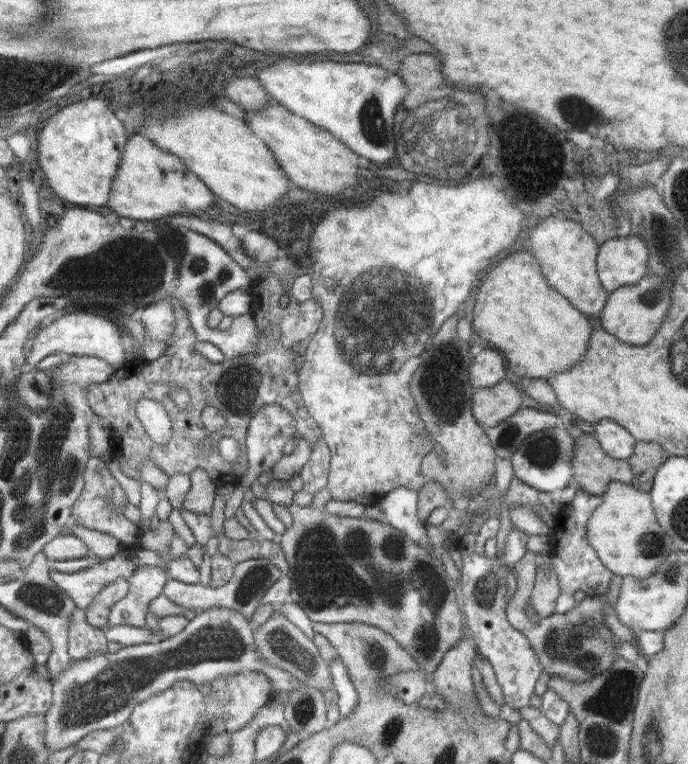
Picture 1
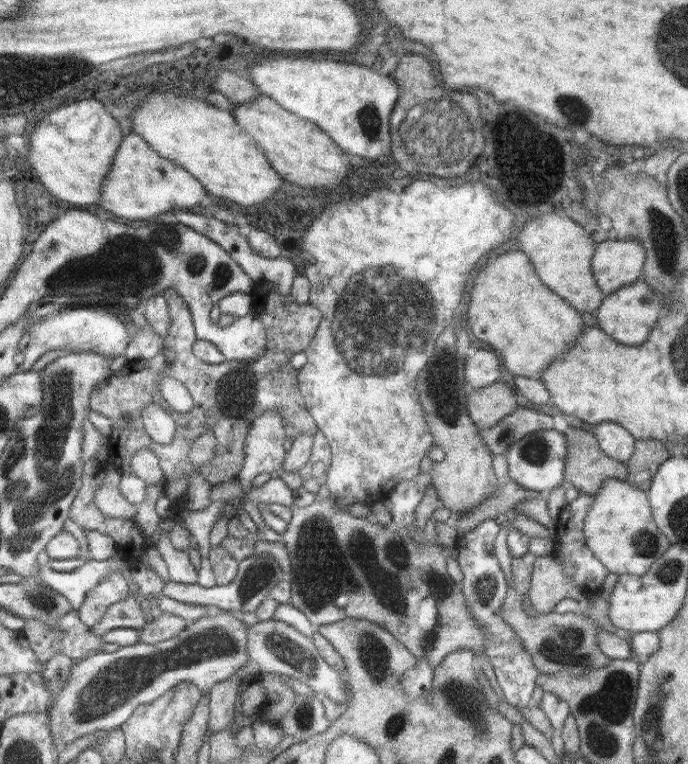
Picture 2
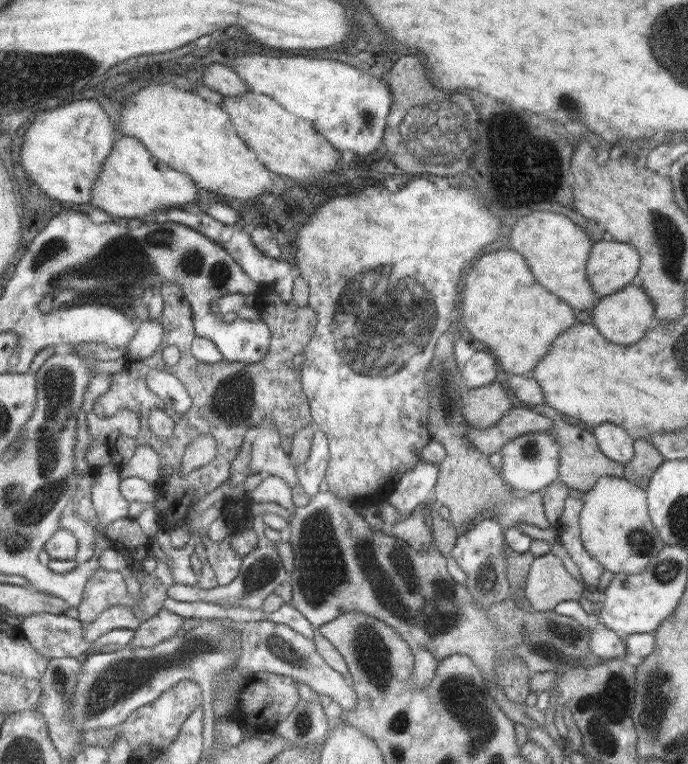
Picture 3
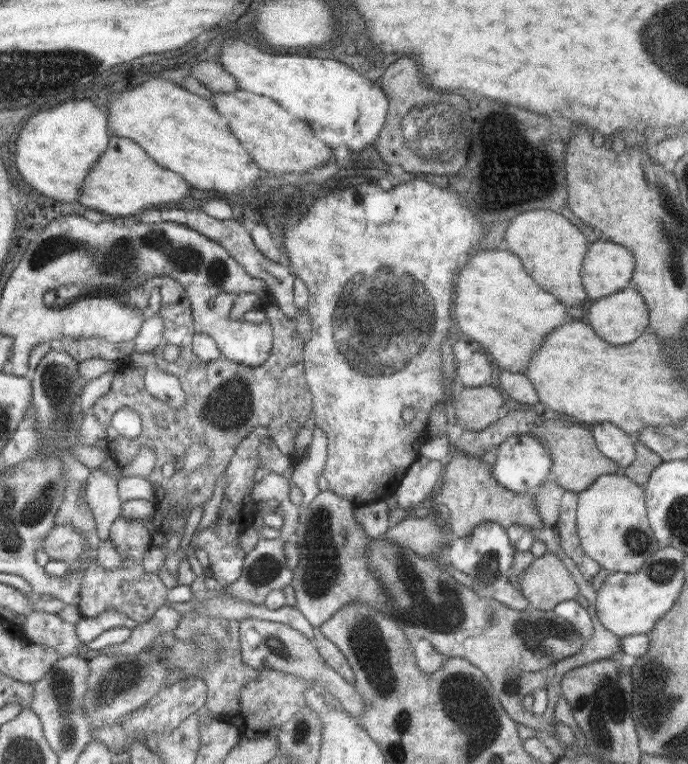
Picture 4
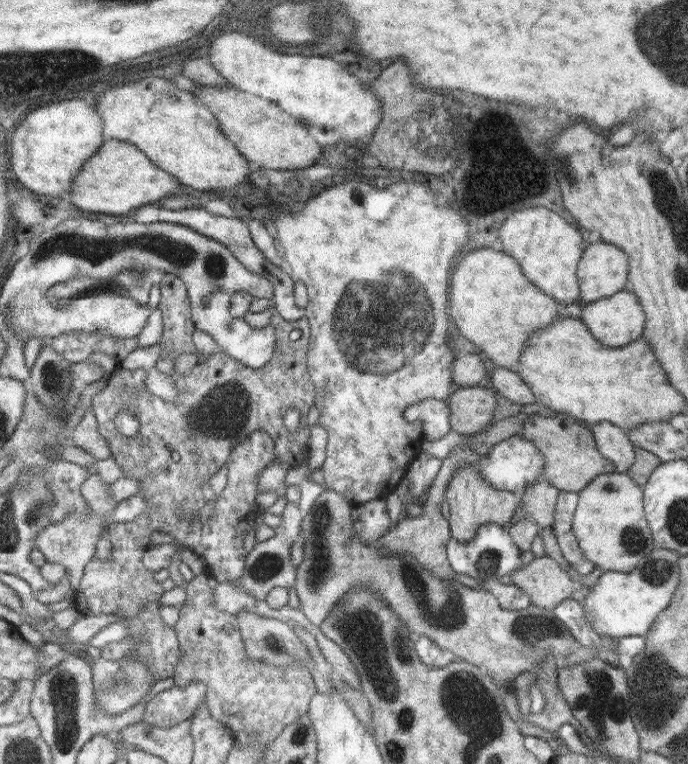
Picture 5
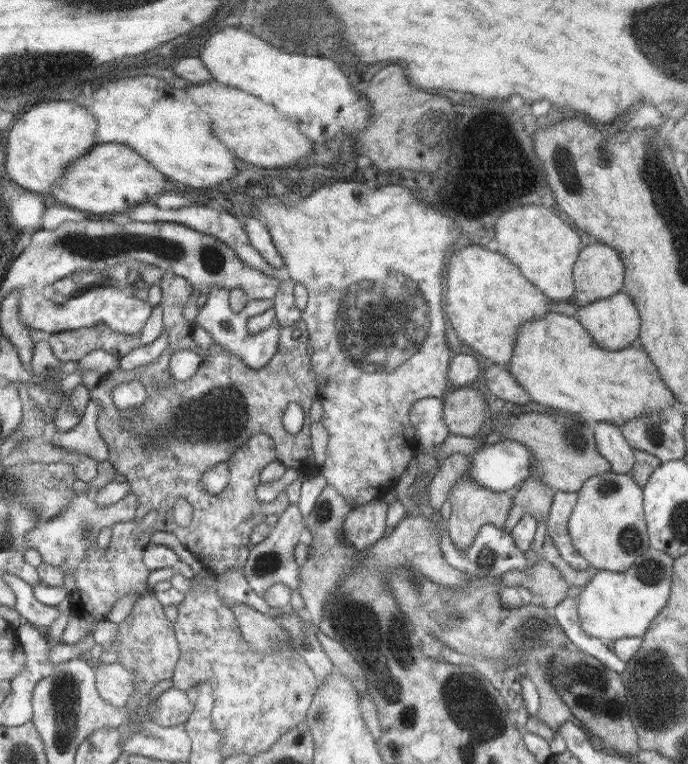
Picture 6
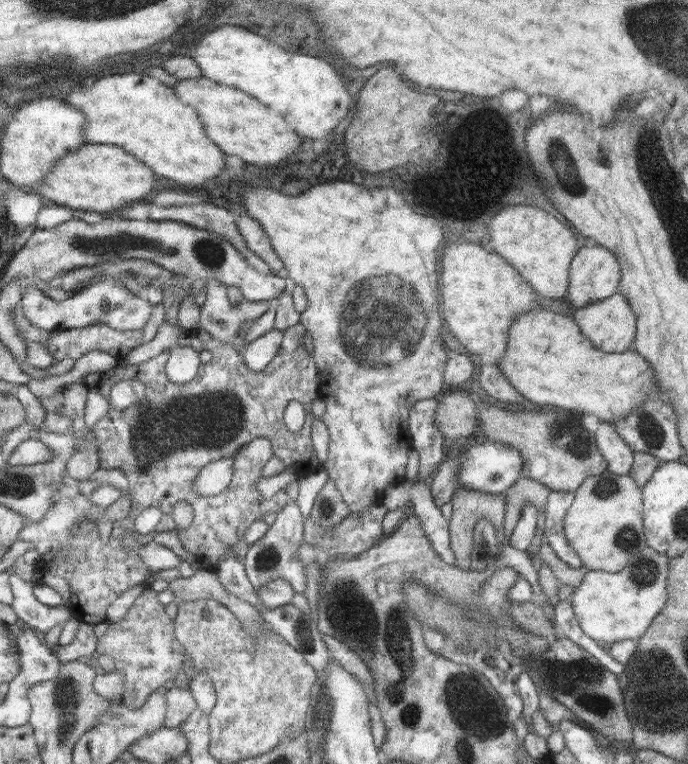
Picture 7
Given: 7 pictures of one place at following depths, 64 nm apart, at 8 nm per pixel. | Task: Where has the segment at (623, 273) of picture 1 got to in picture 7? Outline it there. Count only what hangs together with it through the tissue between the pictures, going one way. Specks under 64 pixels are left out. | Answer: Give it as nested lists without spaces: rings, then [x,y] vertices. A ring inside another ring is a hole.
[[[597,244],[579,248],[571,260],[569,270],[569,294],[567,302],[575,308],[591,306],[619,292],[619,278],[623,268],[613,252]]]

